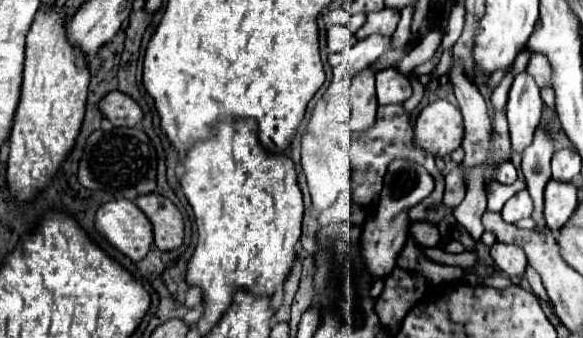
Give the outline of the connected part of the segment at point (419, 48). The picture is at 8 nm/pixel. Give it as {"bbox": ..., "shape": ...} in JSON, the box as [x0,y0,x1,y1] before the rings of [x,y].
{"bbox":[397,30,443,74],"shape":[[[431,30],[431,32],[429,32],[425,38],[421,38],[421,40],[411,48],[411,52],[397,64],[397,70],[401,70],[403,74],[407,74],[407,72],[411,72],[415,66],[431,60],[433,54],[435,54],[435,50],[437,50],[439,44],[441,44],[441,38],[443,38],[443,36],[439,34],[439,30]]]}

